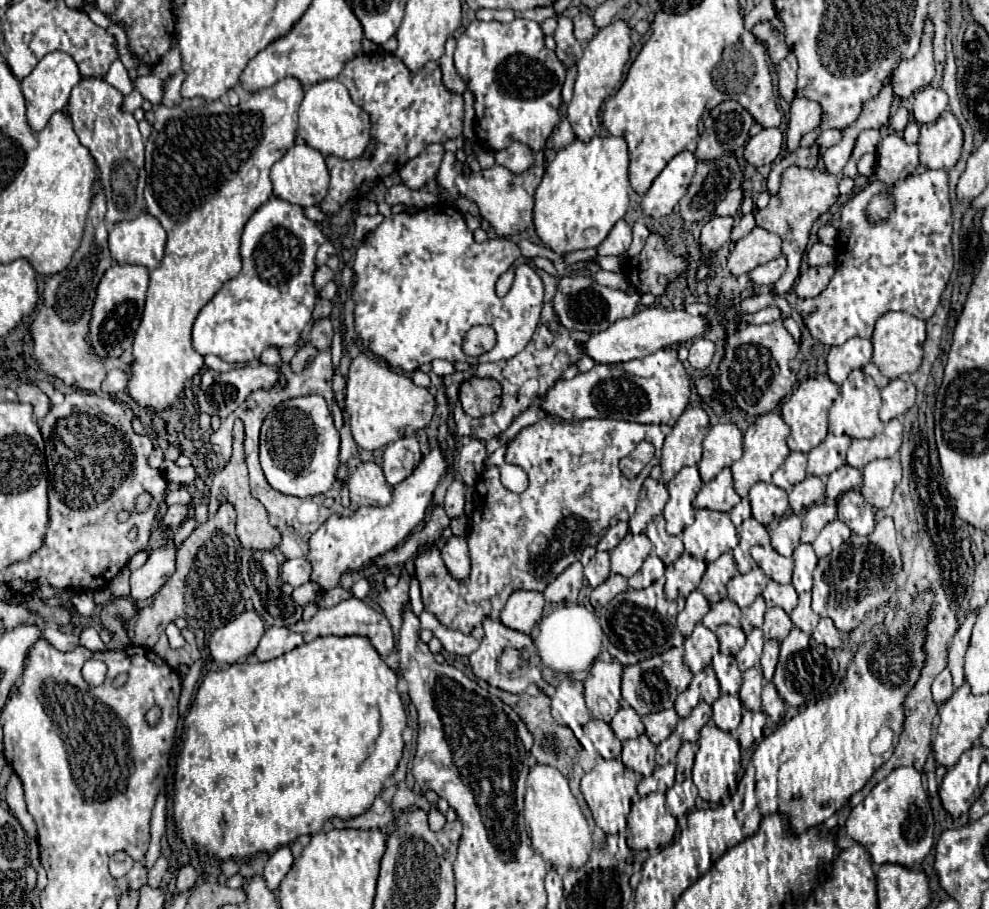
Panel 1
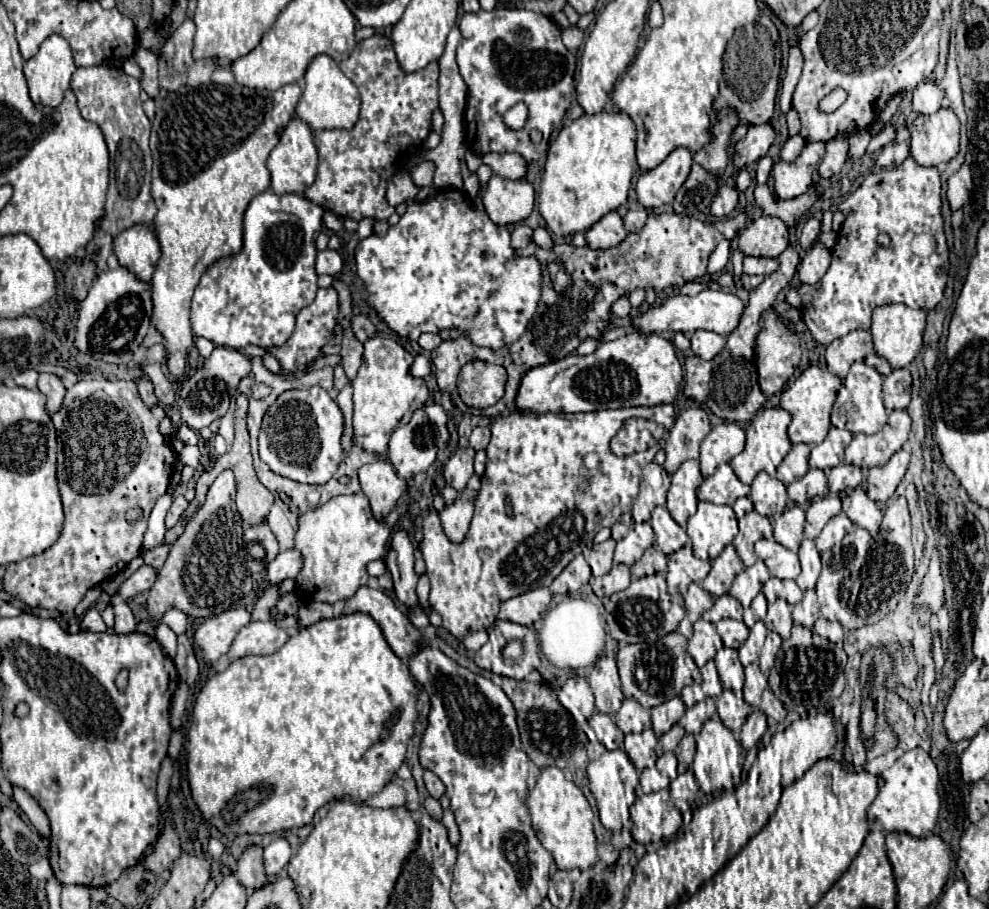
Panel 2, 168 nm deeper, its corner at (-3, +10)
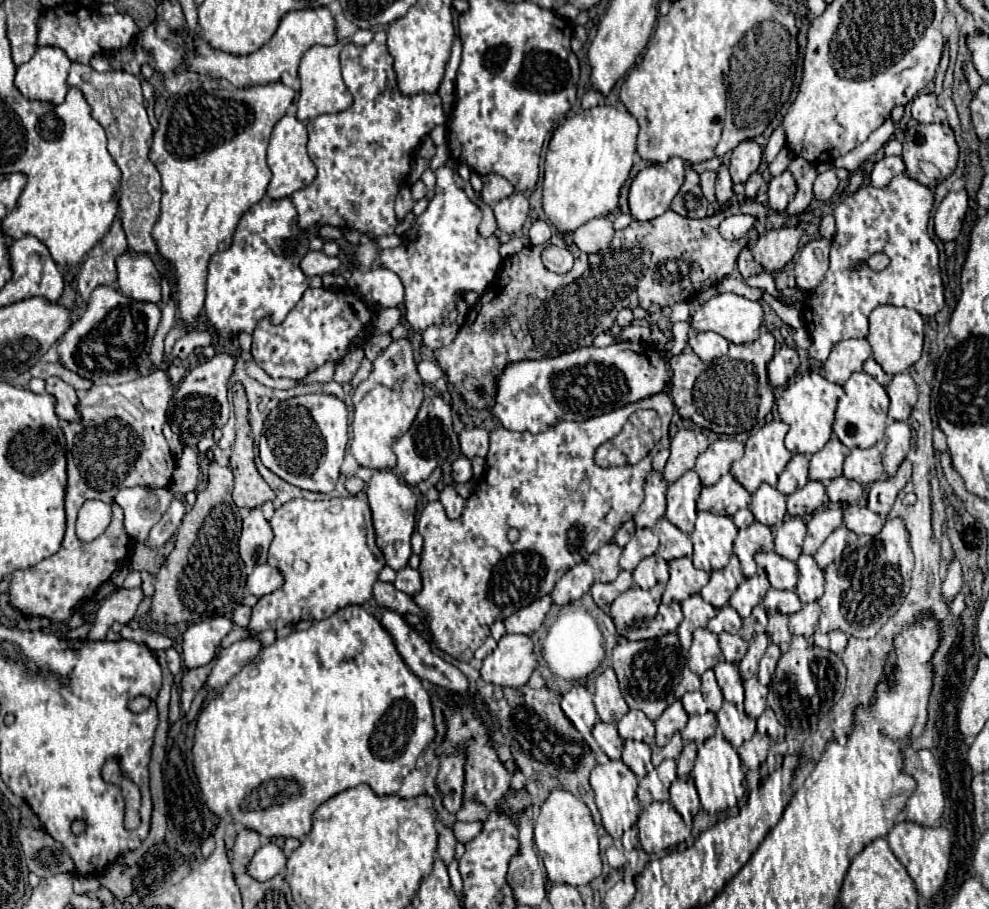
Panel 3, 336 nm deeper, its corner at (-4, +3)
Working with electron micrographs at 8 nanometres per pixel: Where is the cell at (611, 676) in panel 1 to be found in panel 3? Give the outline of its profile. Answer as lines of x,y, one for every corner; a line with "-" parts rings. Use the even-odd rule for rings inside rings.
607,668
597,676
593,702
595,702
597,714
603,722
619,722
629,712
629,708
621,696
613,668

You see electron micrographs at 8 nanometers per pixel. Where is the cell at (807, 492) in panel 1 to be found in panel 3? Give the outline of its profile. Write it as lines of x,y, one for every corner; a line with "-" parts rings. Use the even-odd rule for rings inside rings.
809,480
801,490
787,496
787,512
791,516
803,518
803,516
813,514
815,510
823,508
827,502
829,502
829,498
825,494
825,486
821,482

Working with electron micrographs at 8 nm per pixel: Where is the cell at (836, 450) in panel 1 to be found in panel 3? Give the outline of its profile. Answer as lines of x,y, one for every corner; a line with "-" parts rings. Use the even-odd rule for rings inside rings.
831,436
831,440
825,444
823,450
815,452
809,462
809,480
827,482
843,474
843,460
849,454
849,450
839,442
837,436

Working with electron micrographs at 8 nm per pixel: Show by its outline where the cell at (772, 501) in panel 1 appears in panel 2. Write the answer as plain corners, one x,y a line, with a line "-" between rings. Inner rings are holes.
760,471
756,479
750,485
750,499
754,503
754,509
760,515
772,517
776,513
782,513
788,501
786,487
776,477
770,477
766,471

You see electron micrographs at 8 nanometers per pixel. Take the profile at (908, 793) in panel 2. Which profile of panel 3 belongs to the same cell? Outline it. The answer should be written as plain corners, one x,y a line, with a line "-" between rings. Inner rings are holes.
915,750
905,756
905,772
915,776
917,790
905,804
907,820
925,826
939,824
945,810
945,794
941,782
941,770
931,750

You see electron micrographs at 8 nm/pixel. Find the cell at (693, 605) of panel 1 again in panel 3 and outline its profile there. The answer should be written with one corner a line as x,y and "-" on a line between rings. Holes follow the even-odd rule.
693,594
693,598
687,598
685,602
681,602
681,608
683,608
683,620
681,620
681,626
677,628
677,634
681,638
681,646
689,650
693,630
705,628
707,622
715,616
715,608
707,604
699,594

